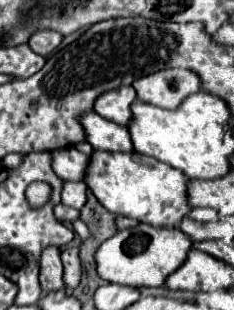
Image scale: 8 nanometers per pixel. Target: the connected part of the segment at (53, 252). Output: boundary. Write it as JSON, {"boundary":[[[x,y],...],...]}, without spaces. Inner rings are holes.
{"boundary":[[[50,246],[42,252],[40,284],[42,284],[44,294],[66,288],[66,284],[64,284],[64,266],[62,266],[62,260],[60,260],[60,248]]]}

